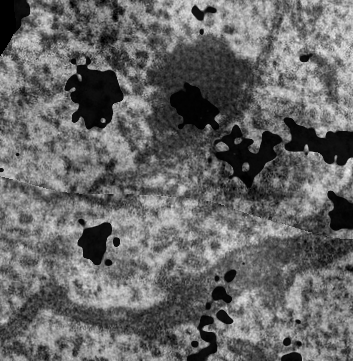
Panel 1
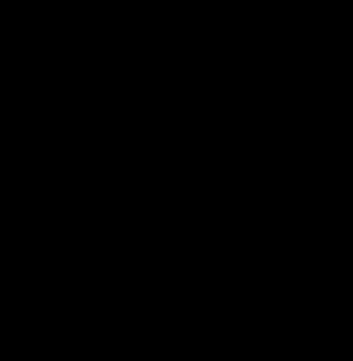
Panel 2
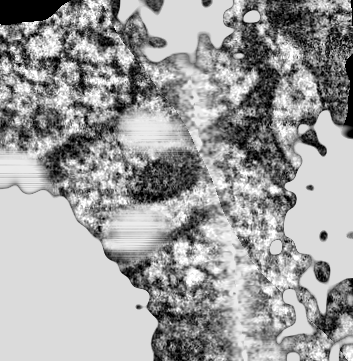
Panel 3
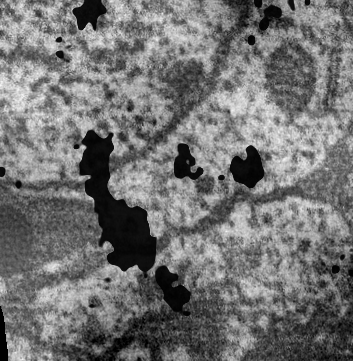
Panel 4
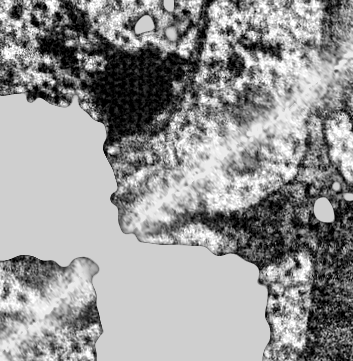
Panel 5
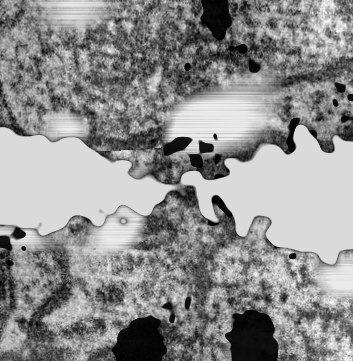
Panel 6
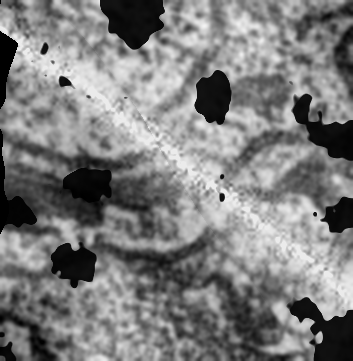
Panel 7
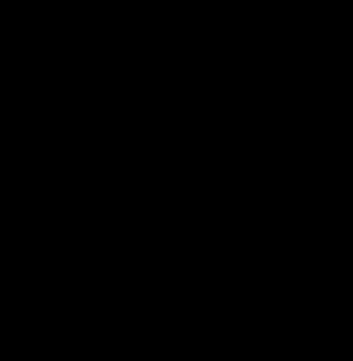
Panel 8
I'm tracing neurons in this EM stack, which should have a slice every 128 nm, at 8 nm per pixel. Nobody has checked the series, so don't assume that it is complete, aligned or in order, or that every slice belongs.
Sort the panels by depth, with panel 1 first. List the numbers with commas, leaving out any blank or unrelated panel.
1, 5, 4, 7, 6, 3

